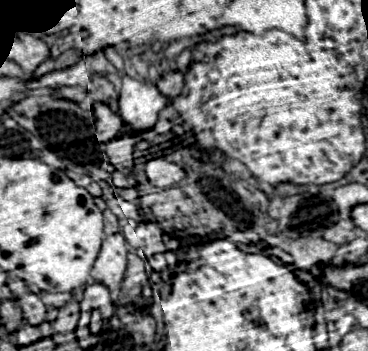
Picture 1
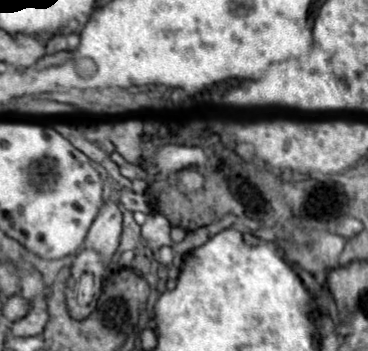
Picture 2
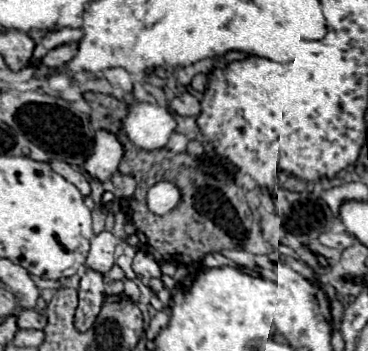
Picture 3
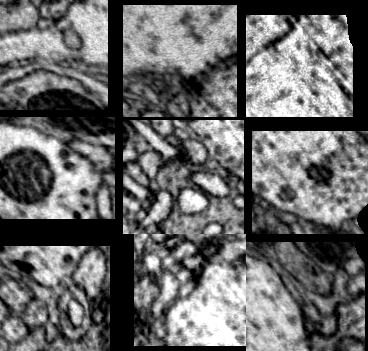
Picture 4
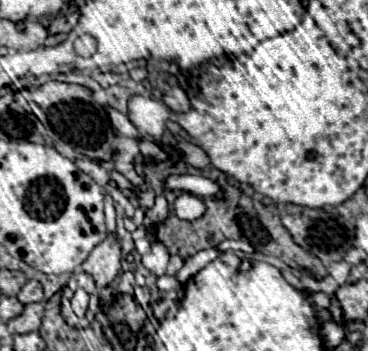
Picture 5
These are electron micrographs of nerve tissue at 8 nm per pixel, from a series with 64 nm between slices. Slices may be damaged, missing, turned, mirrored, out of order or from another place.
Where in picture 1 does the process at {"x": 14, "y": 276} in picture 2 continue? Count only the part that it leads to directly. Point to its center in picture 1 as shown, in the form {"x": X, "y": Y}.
{"x": 12, "y": 318}

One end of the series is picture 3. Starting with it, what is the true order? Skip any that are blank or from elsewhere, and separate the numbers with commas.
3, 1, 2, 5, 4

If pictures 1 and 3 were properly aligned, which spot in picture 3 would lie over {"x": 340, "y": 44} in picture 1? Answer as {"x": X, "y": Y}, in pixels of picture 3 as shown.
{"x": 356, "y": 43}

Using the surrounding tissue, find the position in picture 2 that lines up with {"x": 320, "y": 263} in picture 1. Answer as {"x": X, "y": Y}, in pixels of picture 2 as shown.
{"x": 326, "y": 264}

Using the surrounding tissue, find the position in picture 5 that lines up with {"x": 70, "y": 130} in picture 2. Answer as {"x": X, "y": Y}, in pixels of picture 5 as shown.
{"x": 70, "y": 148}

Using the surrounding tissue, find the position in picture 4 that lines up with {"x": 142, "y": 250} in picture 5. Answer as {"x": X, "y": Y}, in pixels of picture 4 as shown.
{"x": 153, "y": 235}

